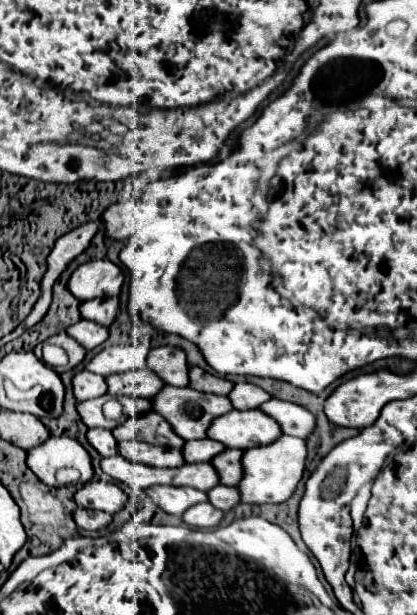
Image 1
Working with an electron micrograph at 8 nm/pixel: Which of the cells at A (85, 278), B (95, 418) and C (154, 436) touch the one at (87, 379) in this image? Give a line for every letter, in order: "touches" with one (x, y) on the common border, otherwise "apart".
A: apart
B: touches (91, 398)
C: apart

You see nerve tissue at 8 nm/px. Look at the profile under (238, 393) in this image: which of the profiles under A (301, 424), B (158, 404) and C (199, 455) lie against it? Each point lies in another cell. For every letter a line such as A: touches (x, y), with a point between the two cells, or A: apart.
A: touches (264, 402)
B: touches (230, 402)
C: apart

